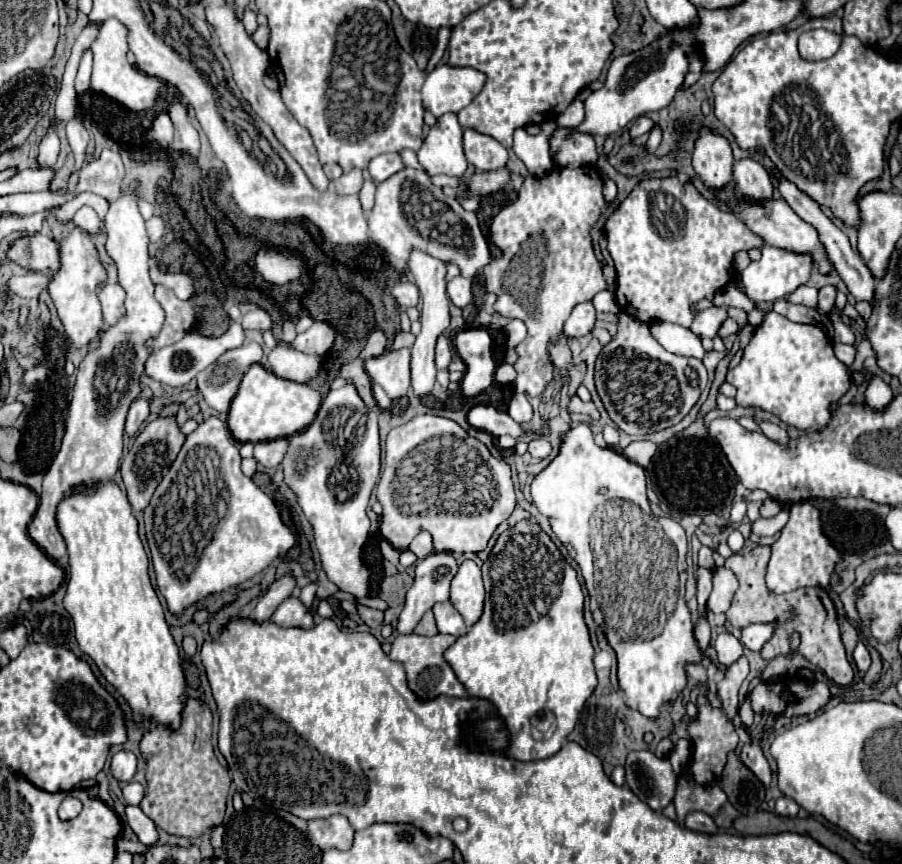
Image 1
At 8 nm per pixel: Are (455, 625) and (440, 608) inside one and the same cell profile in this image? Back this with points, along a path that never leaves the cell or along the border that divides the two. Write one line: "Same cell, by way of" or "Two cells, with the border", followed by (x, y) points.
Same cell, by way of (446, 625)

